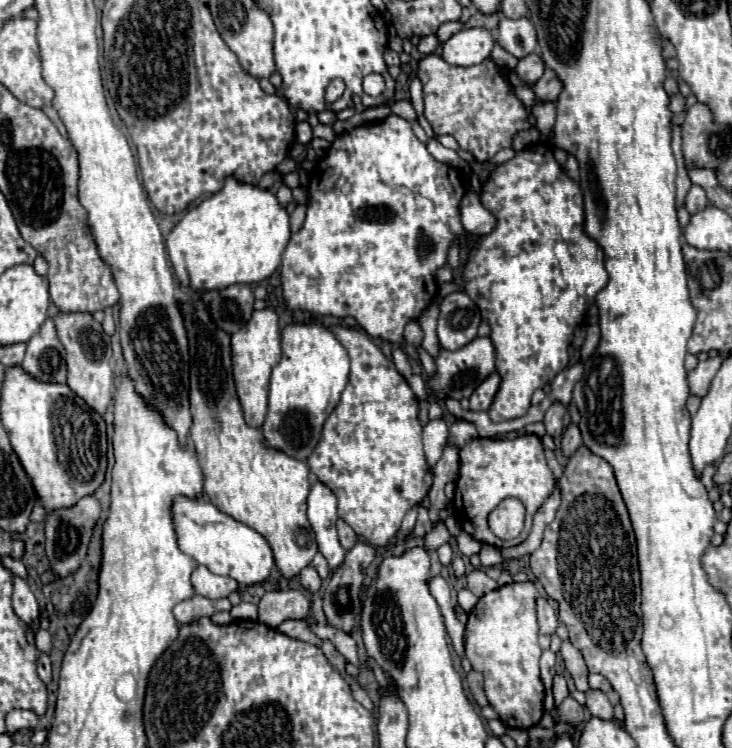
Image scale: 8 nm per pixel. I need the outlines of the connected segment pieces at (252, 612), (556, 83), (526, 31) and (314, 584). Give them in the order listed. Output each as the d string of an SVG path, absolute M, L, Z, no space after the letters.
M240 602L238 606L234 606L230 610L230 616L234 620L256 620L258 618L258 608L254 604L248 604L248 602Z
M546 70L544 76L536 82L534 86L534 92L538 96L538 100L556 100L558 94L562 92L562 80L554 74L554 70Z
M500 18L496 42L516 58L524 58L530 52L536 52L536 30L528 18Z
M314 566L302 568L302 572L300 572L300 582L302 582L302 586L304 586L308 592L318 592L320 586L322 586L322 580L320 580L318 572L314 570Z

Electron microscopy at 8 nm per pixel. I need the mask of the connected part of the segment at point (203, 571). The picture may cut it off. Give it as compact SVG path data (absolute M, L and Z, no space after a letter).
M198 566L196 572L192 572L192 584L196 594L206 596L210 600L228 598L234 590L238 590L238 582L226 576L216 576L208 568Z

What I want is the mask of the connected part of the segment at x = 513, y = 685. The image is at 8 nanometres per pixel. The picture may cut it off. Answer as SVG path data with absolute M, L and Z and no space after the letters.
M512 582L484 594L468 614L464 642L466 656L476 672L484 674L484 692L490 706L508 728L530 728L542 718L544 686L540 682L540 646L536 622L538 590L532 582Z

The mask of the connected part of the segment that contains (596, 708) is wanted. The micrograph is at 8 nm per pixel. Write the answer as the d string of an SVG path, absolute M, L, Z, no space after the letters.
M588 690L588 710L592 716L600 718L600 720L608 720L608 722L614 722L616 726L622 726L622 722L614 716L614 708L612 704L608 702L606 694L602 690Z

